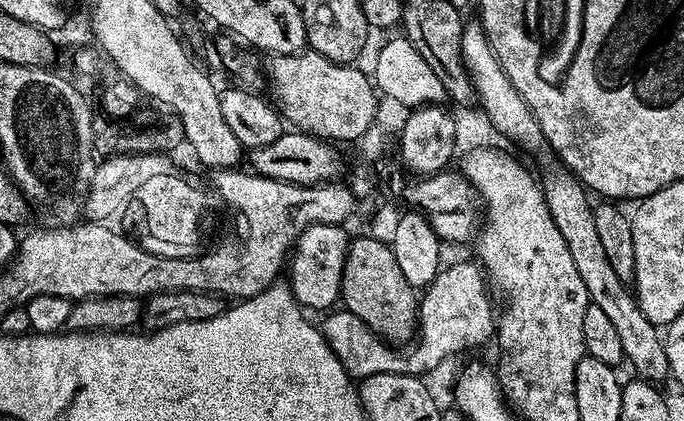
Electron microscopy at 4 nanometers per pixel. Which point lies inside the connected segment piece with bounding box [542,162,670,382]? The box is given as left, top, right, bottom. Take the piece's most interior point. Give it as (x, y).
(567, 199)

